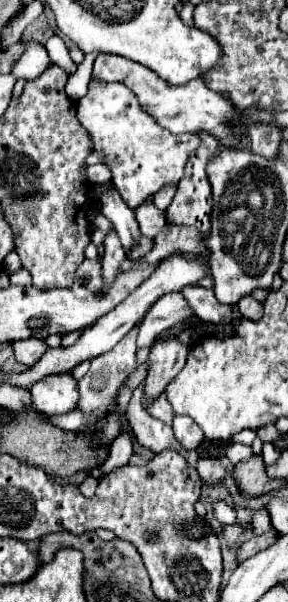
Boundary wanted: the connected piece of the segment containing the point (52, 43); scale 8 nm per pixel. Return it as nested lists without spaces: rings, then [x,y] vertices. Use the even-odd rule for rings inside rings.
[[[53,35],[44,45],[53,64],[64,69],[68,74],[76,71],[77,65],[72,61],[64,41]]]

